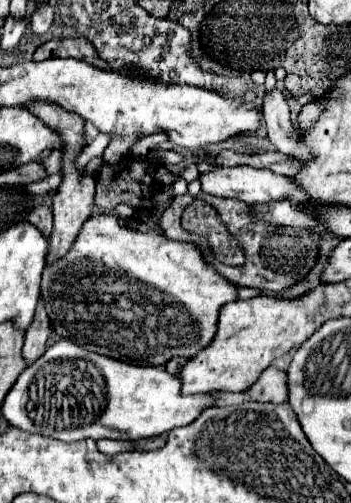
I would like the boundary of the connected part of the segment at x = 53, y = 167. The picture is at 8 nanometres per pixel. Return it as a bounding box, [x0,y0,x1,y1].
[40,151,64,175]

